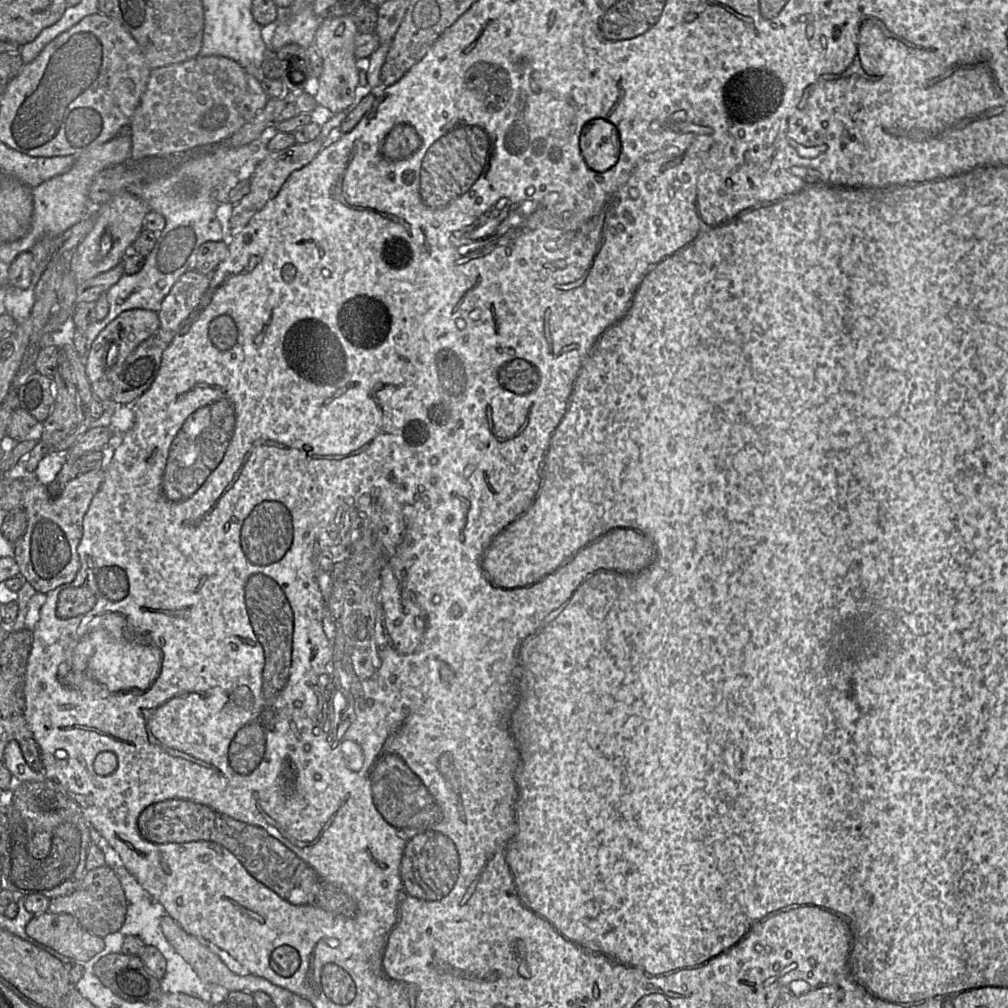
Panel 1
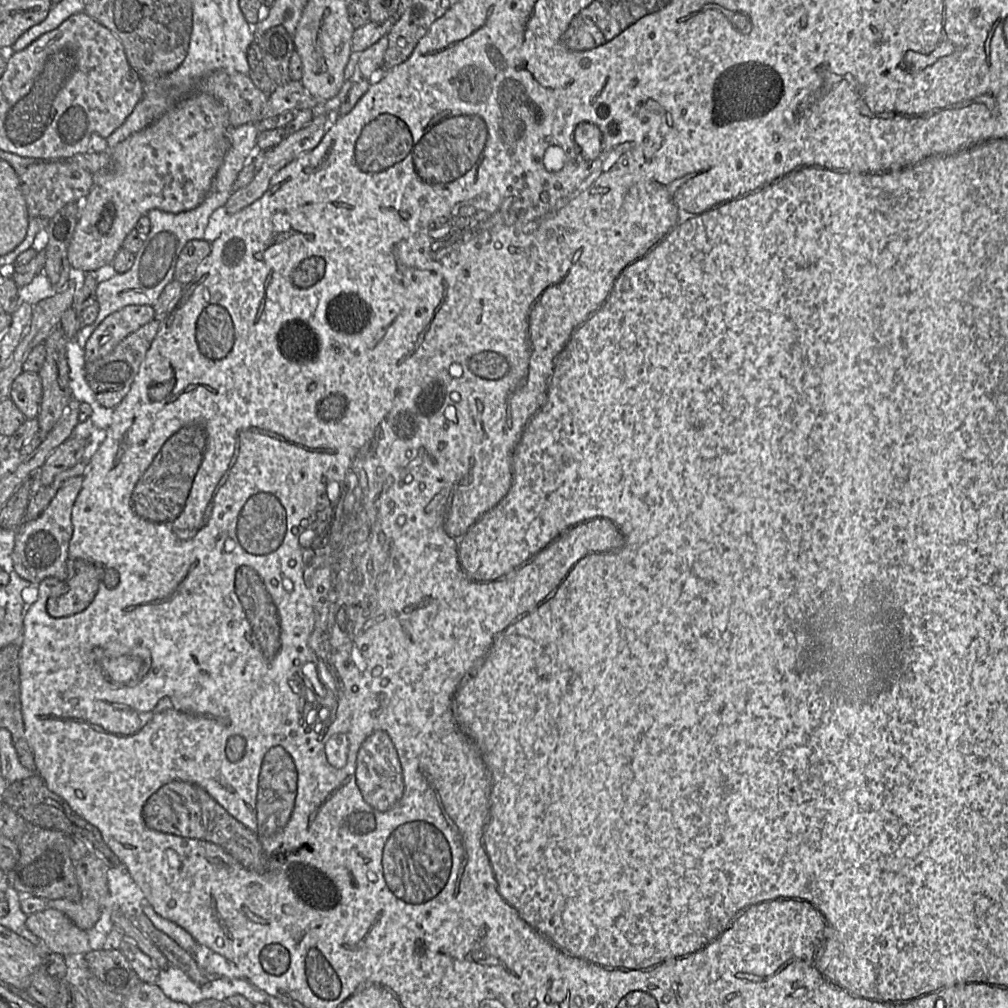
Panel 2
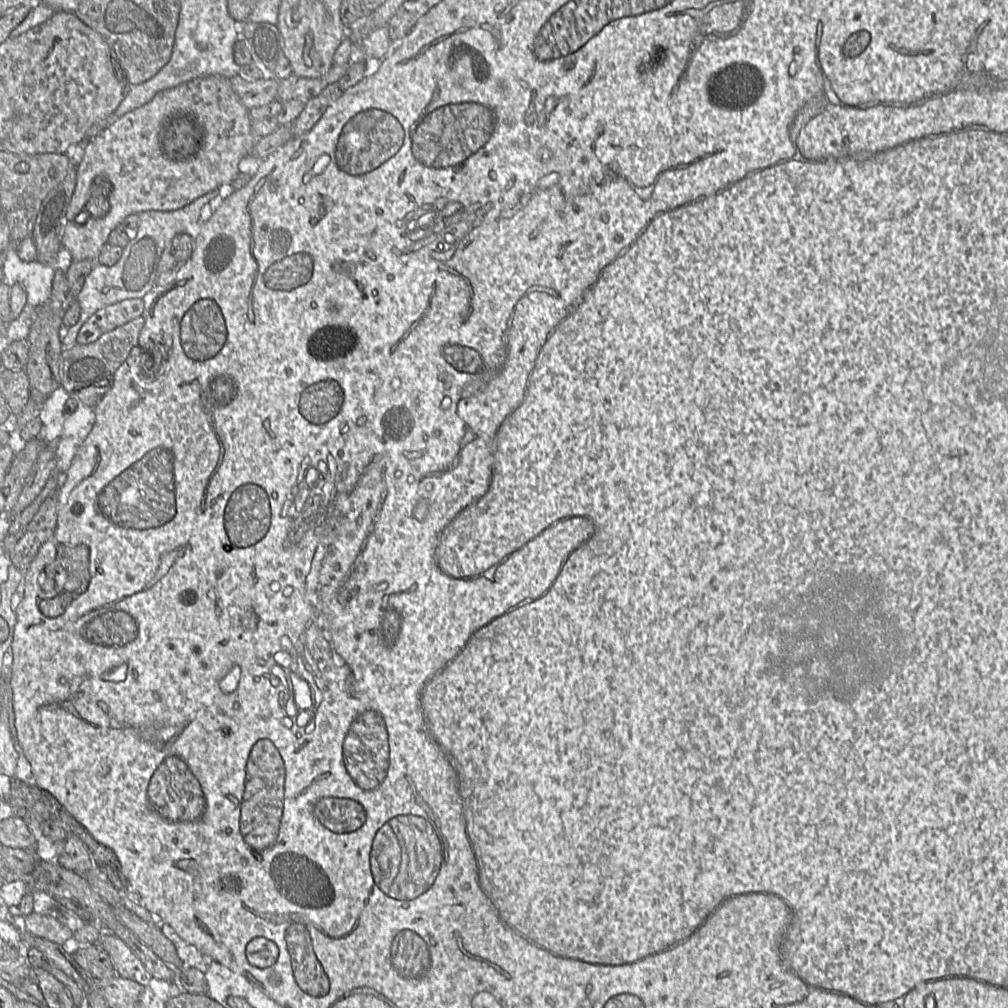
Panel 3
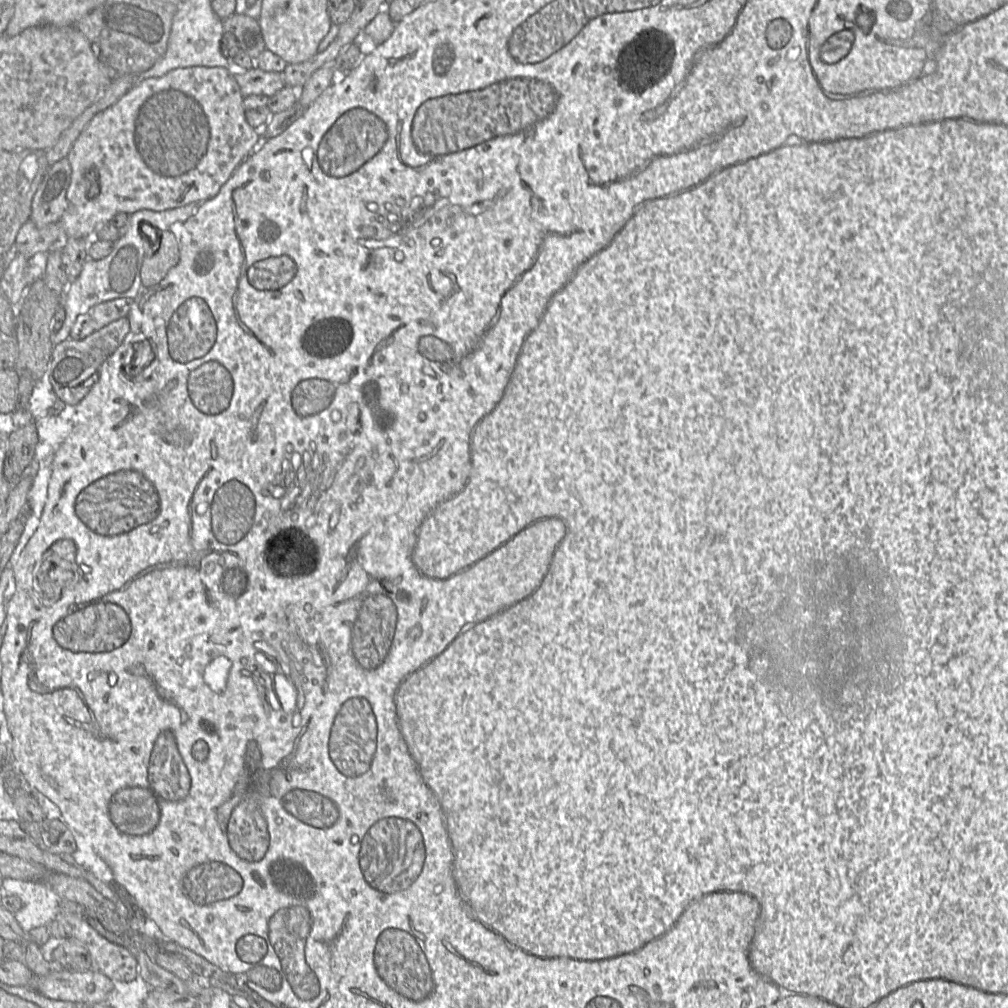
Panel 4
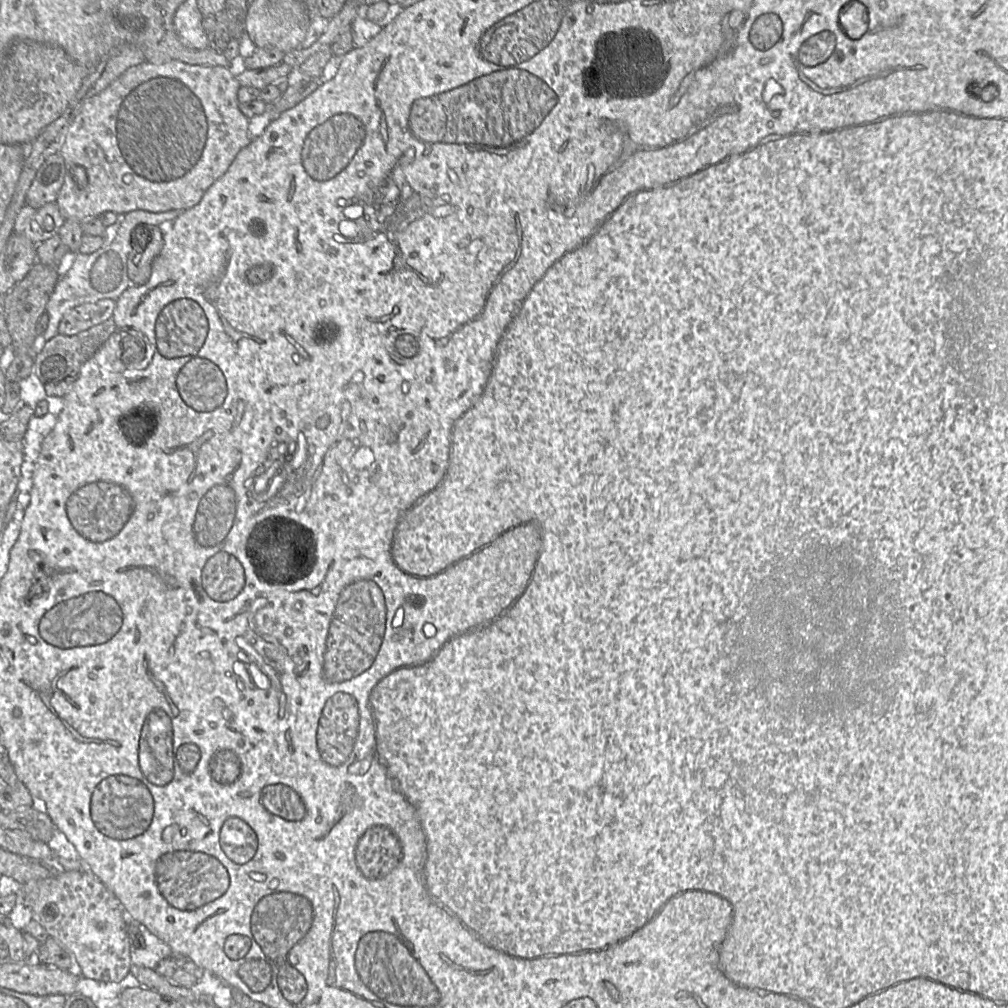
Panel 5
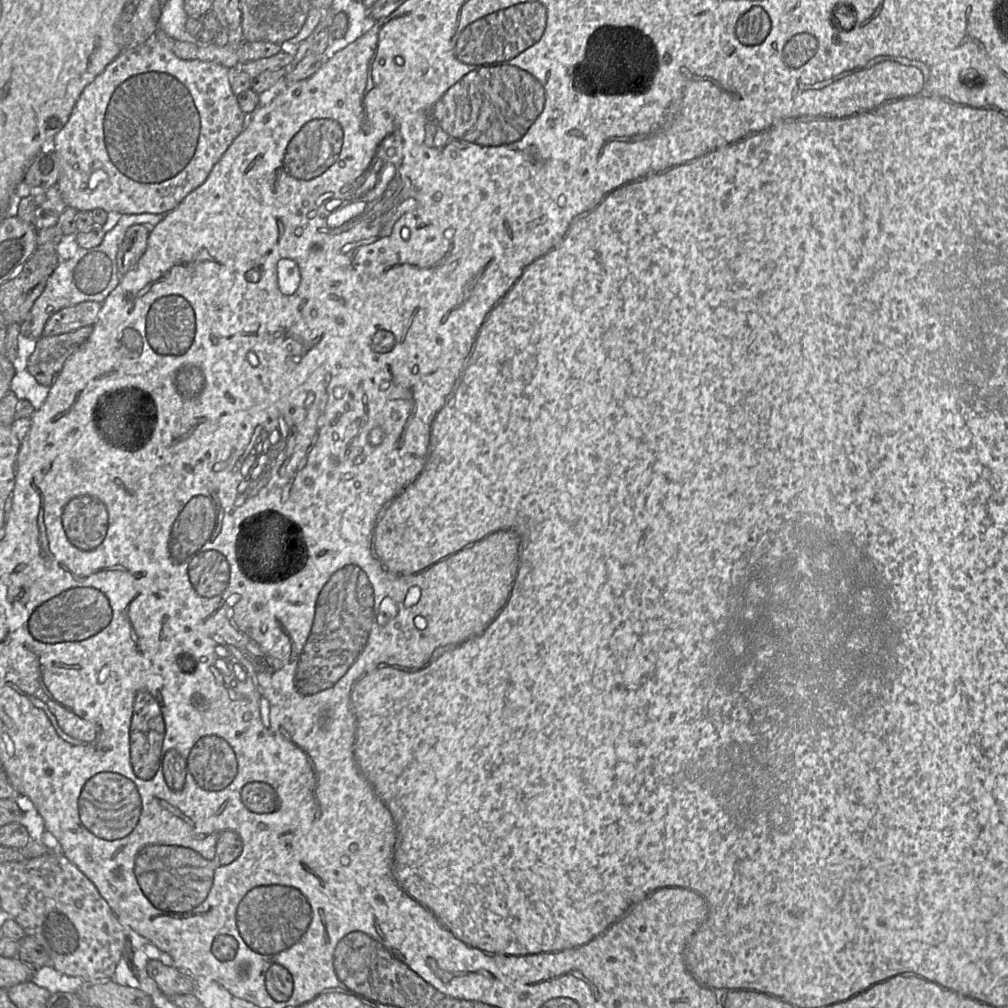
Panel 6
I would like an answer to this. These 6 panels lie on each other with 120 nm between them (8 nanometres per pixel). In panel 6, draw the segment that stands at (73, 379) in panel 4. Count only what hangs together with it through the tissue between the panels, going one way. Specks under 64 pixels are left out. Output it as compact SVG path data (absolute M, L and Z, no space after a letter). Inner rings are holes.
M90 325L55 336L42 336L28 359L28 371L38 383L50 387L66 360L82 346L92 331L93 326Z

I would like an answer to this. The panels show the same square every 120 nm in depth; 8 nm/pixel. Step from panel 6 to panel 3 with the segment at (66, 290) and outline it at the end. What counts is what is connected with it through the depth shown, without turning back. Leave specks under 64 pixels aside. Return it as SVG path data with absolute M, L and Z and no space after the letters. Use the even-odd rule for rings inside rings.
M222 185L219 189L211 191L177 210L149 210L137 213L140 217L137 234L123 248L119 261L113 266L105 266L94 261L90 274L76 296L76 301L80 305L80 317L77 323L68 329L67 335L61 339L63 349L66 344L69 344L69 348L71 348L77 343L76 339L80 328L96 311L126 299L144 297L154 286L156 268L167 244L177 234L187 233L194 237L196 230L201 225L200 213L203 206L220 194L222 197L227 196L232 190L230 185Z

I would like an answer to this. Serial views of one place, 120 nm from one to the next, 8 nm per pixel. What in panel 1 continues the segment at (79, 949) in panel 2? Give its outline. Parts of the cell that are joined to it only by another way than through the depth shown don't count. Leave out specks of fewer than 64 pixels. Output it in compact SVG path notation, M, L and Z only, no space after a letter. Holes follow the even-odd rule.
M46 911L33 917L26 926L27 934L59 953L87 962L103 951L103 938L84 929L70 914Z

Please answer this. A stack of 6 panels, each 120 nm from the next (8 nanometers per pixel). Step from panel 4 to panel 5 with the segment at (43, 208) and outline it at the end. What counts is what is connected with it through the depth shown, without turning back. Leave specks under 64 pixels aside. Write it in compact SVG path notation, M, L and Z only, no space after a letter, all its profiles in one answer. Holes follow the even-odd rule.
M60 153L49 156L37 171L26 194L26 204L33 208L55 202L64 183L66 166Z

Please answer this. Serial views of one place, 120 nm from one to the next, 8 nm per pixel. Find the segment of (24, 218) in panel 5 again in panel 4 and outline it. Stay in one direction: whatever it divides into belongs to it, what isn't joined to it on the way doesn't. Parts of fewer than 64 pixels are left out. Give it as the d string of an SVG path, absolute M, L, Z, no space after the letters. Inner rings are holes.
M30 219L18 231L15 247L28 260L36 253L46 252L50 246L63 237L60 221L38 228Z

